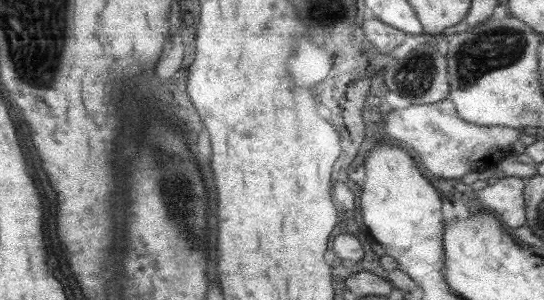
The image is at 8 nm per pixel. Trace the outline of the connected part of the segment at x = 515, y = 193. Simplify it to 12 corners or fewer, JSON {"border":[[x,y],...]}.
{"border":[[500,178],[475,192],[513,230],[526,224],[526,179]]}

